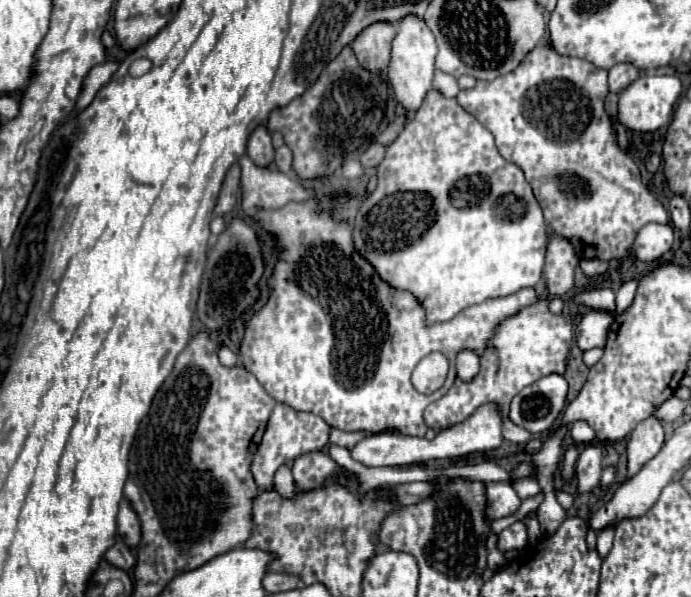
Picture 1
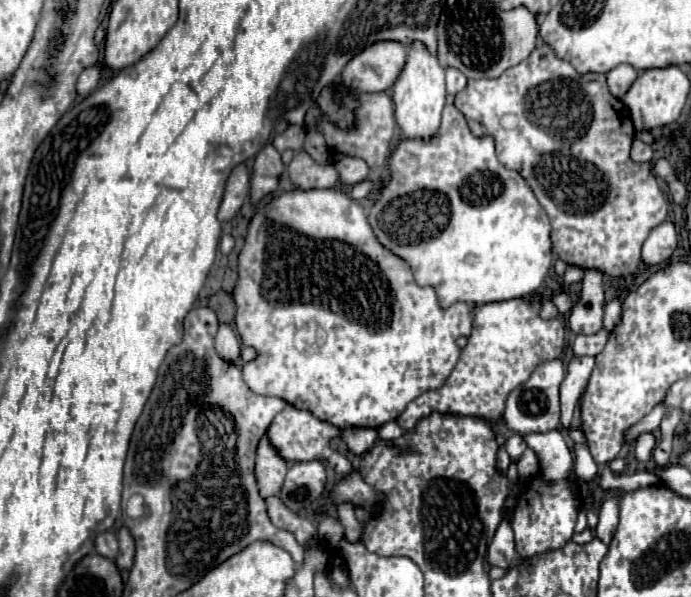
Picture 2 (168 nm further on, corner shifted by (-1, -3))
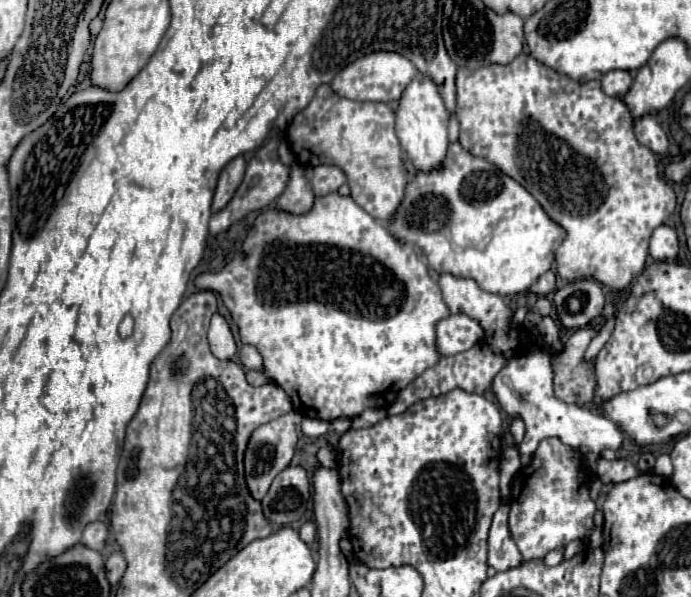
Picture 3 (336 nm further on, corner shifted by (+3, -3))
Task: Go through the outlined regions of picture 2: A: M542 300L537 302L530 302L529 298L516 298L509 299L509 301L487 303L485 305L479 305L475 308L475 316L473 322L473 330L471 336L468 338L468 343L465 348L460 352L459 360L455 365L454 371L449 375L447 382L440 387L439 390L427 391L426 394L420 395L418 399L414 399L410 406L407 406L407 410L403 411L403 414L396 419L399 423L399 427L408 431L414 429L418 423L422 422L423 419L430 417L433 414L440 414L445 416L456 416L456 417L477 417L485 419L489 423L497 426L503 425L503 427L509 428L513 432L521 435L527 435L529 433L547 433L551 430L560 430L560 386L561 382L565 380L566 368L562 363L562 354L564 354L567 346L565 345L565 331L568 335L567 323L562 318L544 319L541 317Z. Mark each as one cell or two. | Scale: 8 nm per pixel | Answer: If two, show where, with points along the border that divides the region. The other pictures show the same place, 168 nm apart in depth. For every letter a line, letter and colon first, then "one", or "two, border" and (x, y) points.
A: two, border (560, 359), (553, 358), (541, 362), (526, 381), (519, 384), (506, 397), (502, 423)

